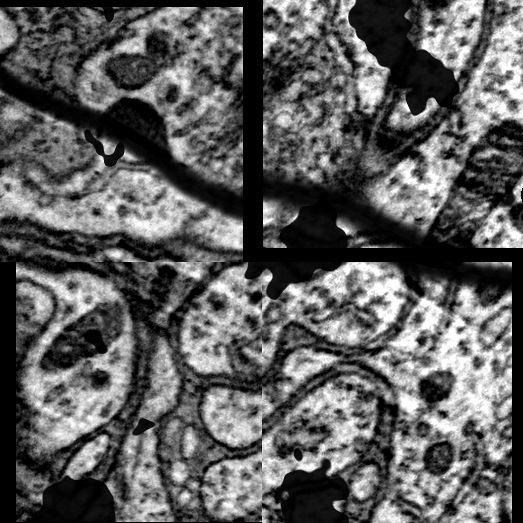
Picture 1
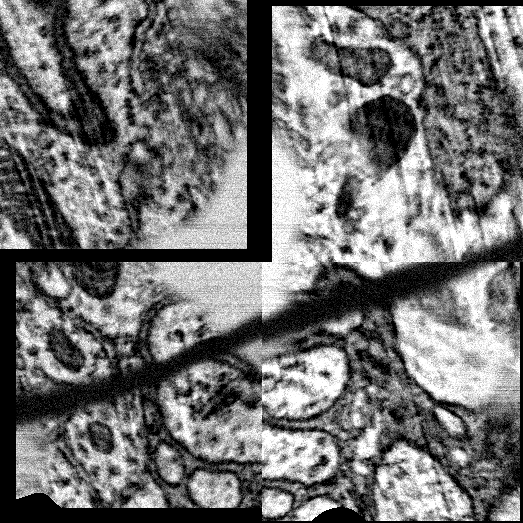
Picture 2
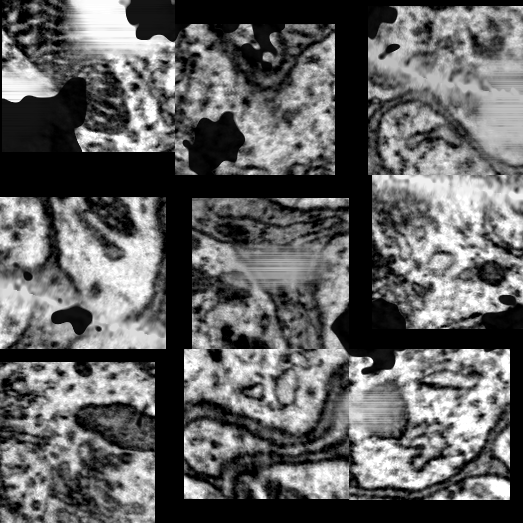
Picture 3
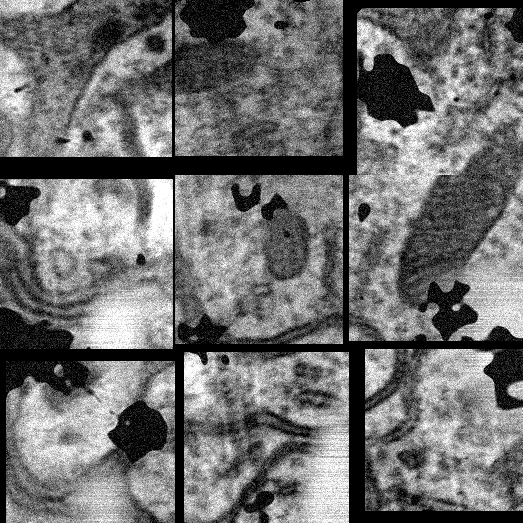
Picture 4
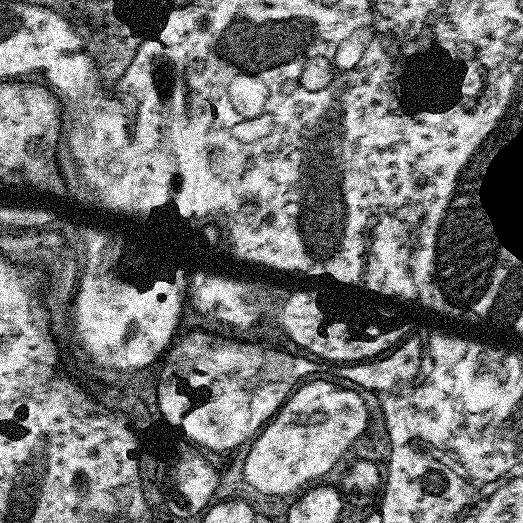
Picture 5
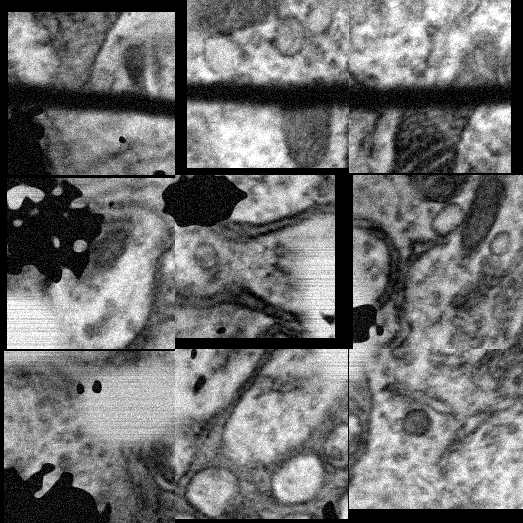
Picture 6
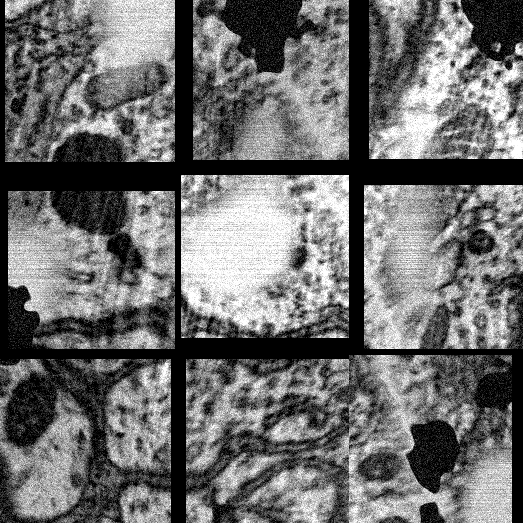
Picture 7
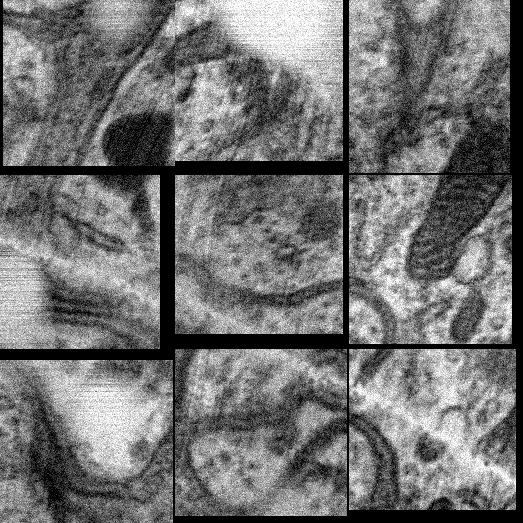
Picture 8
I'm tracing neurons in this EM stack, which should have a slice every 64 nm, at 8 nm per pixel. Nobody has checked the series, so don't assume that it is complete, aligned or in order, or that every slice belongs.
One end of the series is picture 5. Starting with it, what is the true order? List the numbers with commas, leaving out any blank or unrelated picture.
5, 6, 4, 3, 8, 7, 2, 1

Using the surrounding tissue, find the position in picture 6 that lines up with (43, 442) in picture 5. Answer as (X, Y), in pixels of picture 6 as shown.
(26, 429)

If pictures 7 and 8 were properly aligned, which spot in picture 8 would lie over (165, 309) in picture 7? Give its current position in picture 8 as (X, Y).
(187, 267)

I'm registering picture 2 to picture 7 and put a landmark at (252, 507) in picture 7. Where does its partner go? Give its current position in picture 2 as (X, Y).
(230, 377)

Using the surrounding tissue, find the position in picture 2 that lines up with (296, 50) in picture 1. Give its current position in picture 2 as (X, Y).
(190, 18)

